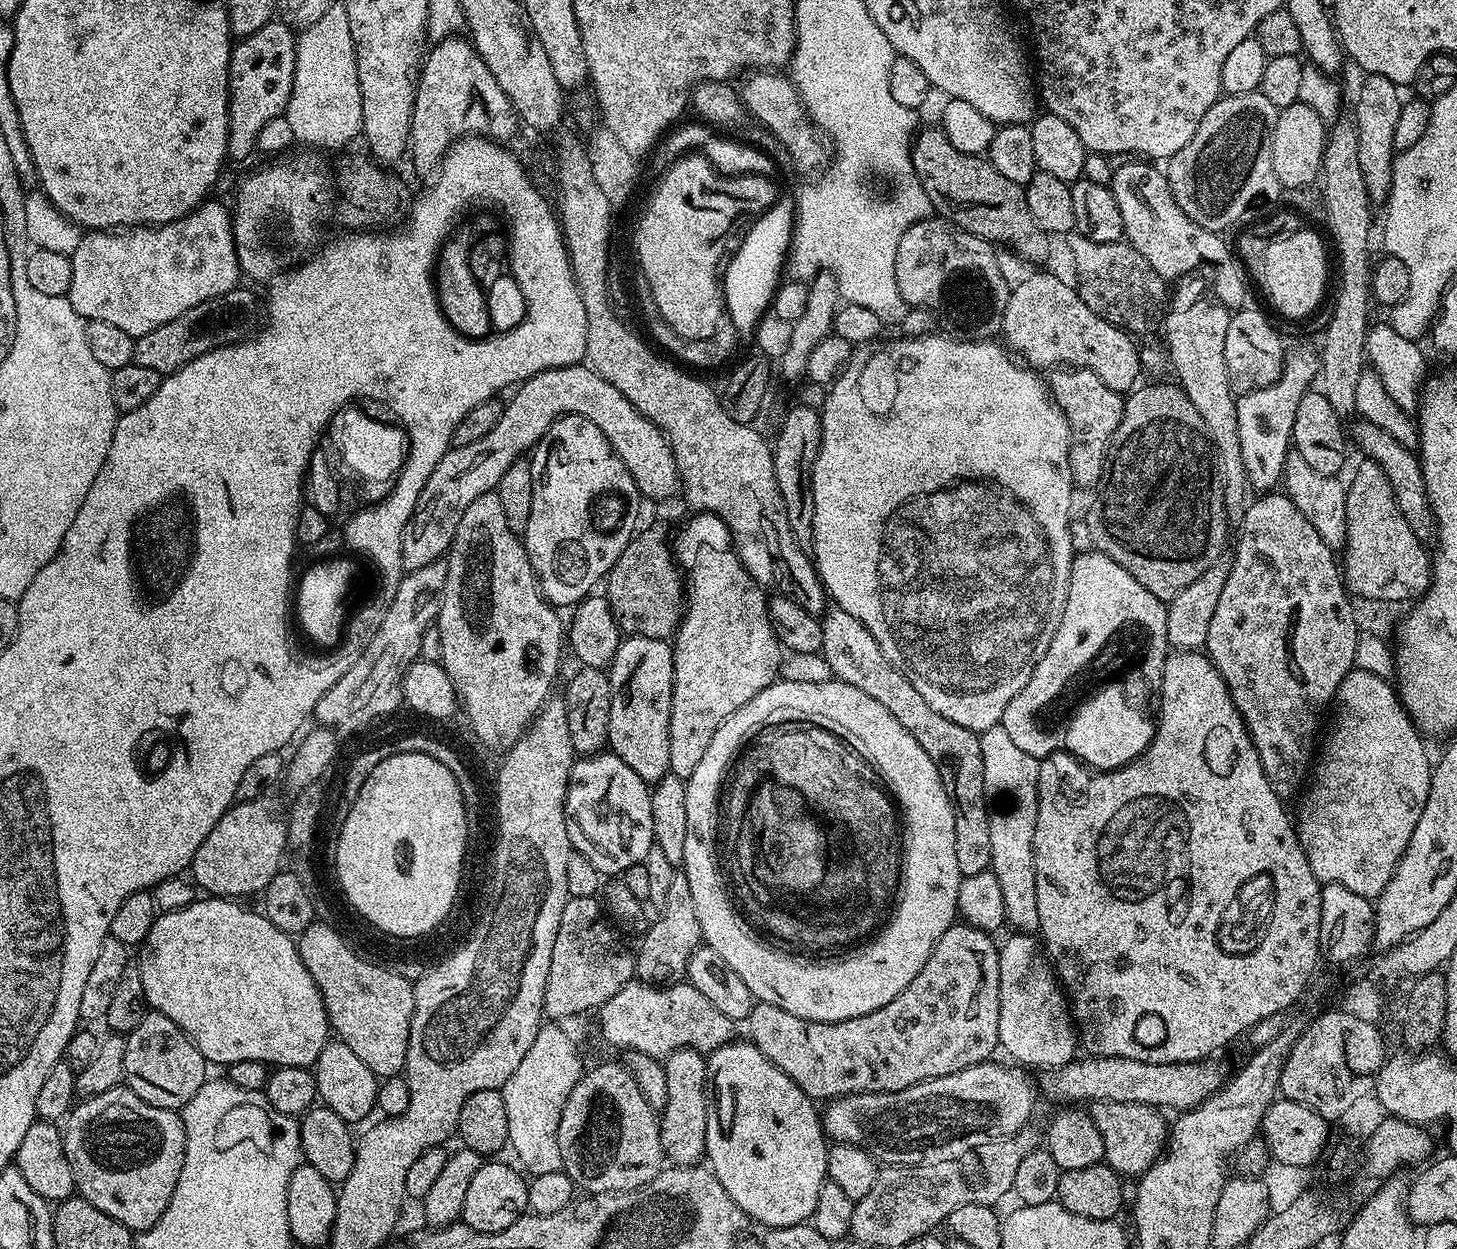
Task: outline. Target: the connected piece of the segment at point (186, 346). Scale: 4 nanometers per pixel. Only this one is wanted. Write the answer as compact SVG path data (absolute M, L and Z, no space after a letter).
M237 286L225 296L202 302L194 306L194 310L186 310L186 314L174 318L174 322L166 322L166 326L158 326L158 330L150 330L150 334L135 337L132 363L161 374L177 372L211 348L223 348L225 344L235 344L245 339L247 332L244 331L252 324L252 311L255 308L255 298L244 286Z

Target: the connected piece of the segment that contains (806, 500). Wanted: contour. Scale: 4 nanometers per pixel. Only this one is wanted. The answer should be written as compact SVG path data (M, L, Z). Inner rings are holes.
M795 407L785 414L784 421L780 424L780 433L776 436L776 444L774 440L772 457L774 458L774 474L778 478L778 490L782 490L790 530L800 545L808 546L812 543L812 531L814 530L812 467L822 442L822 426L817 409Z

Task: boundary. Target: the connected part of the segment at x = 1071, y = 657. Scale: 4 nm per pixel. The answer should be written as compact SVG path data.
M1089 550L1073 555L1072 569L1068 579L1068 597L1062 610L1062 618L1058 622L1058 630L1046 650L1046 654L1038 662L1034 674L1030 674L1030 682L1010 698L1010 706L1006 706L1002 726L1010 739L1026 754L1036 752L1036 728L1032 728L1032 712L1052 696L1052 692L1065 691L1068 683L1091 662L1099 657L1100 644L1104 644L1104 636L1120 624L1120 620L1140 620L1148 632L1163 641L1166 637L1166 618L1168 609L1165 601L1154 598L1142 582L1138 582L1125 568L1118 566L1114 558L1105 552Z

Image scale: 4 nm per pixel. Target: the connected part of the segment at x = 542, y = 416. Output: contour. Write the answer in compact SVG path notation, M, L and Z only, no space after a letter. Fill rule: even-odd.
M578 363L539 372L537 376L525 380L512 394L512 397L507 397L502 418L498 418L498 426L494 426L490 434L478 438L478 442L470 442L470 446L449 447L442 462L434 466L434 474L426 478L426 486L422 486L422 494L418 494L414 514L410 514L410 522L406 522L406 530L402 534L402 566L405 573L422 570L422 566L430 566L430 562L435 560L444 560L454 542L454 534L458 534L458 522L462 522L466 506L470 506L474 498L495 490L502 474L524 456L523 452L531 453L536 443L546 434L546 430L550 430L552 423L561 420L563 416L590 418L590 422L594 422L594 426L598 426L598 430L606 434L610 446L616 451L616 457L628 467L628 473L634 478L641 497L664 500L681 491L680 471L676 469L672 447L664 437L664 431L650 422L650 418L643 416L614 385L603 380L591 367Z

